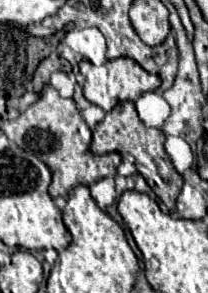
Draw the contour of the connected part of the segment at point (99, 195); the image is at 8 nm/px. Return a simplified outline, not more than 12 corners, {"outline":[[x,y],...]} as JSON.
{"outline":[[113,177],[89,185],[95,203],[107,211],[115,201]]}

